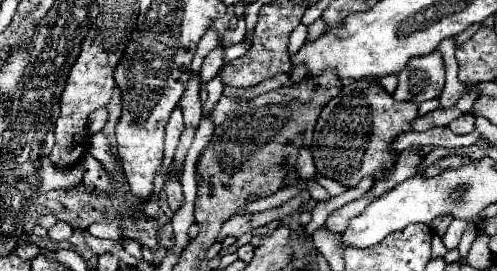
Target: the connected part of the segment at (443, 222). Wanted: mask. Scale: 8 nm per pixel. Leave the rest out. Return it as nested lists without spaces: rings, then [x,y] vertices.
[[[440,216],[435,218],[429,226],[435,234],[443,237],[452,220],[451,216]]]

